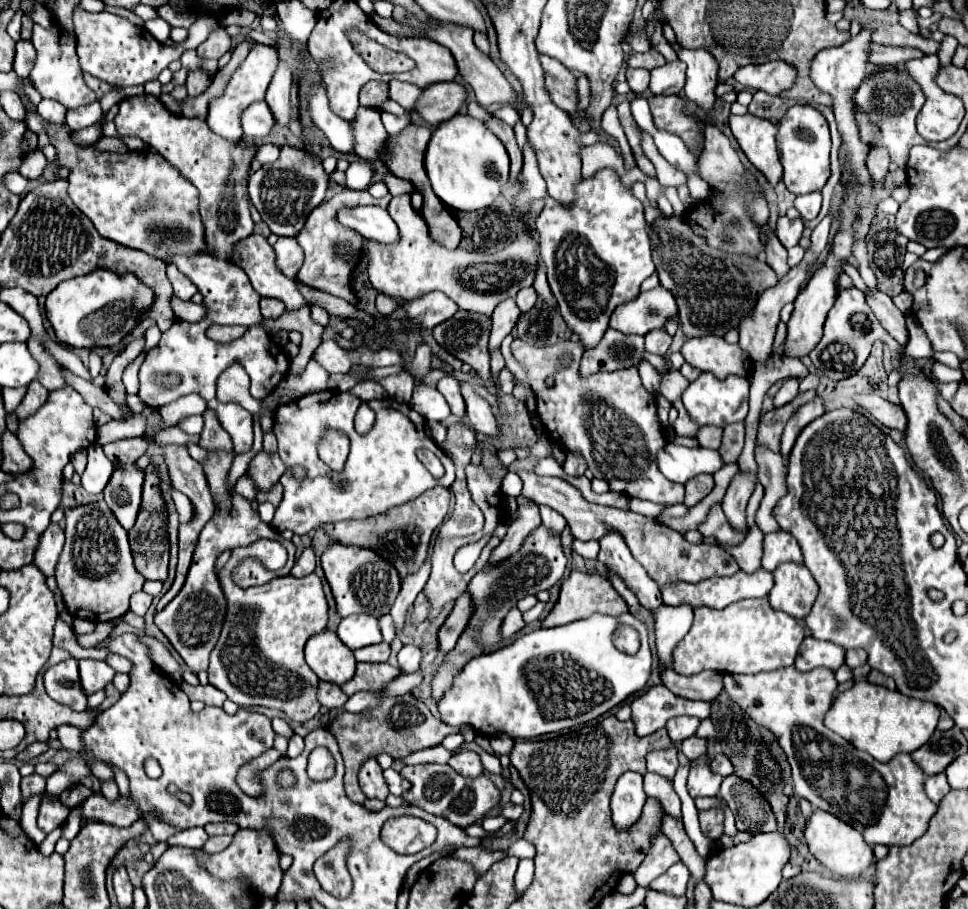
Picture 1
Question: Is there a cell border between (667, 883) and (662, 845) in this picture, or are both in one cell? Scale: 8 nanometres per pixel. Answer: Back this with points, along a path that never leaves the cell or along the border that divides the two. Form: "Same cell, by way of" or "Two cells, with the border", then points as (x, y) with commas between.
Two cells, with the border (648, 888), (655, 878), (667, 872), (673, 864), (680, 861)

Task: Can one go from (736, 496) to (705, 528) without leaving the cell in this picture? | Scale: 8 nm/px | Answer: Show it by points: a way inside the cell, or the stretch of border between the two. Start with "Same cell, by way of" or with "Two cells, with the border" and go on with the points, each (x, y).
Two cells, with the border (722, 503), (723, 512), (725, 513), (726, 519), (729, 521), (730, 527), (733, 527), (734, 531), (737, 531), (739, 534), (744, 535)

